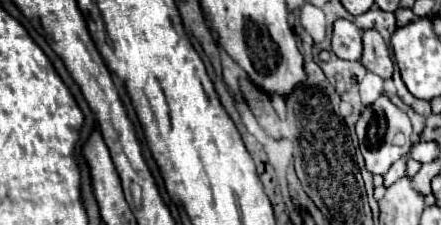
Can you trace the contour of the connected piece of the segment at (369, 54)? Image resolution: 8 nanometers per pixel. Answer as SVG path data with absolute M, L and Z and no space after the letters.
M367 29L363 33L363 57L361 63L379 75L381 79L391 79L393 77L393 61L389 55L389 47L375 29Z

